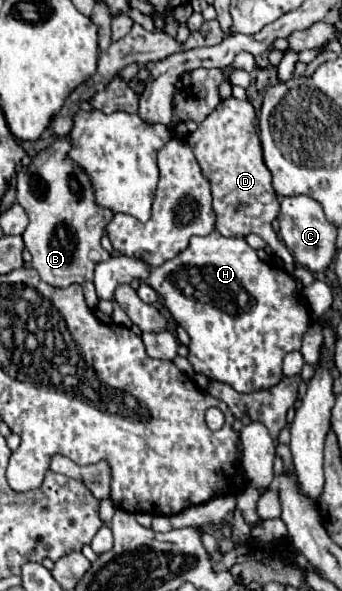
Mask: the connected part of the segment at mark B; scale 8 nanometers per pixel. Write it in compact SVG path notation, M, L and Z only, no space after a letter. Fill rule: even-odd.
M57 139L47 149L47 153L41 153L35 157L35 165L23 167L17 173L17 203L25 209L25 213L29 217L29 227L23 233L25 247L33 255L33 269L39 273L39 277L45 283L59 287L59 289L65 289L73 283L83 285L85 281L93 281L95 263L89 259L89 253L93 249L97 249L97 253L101 253L103 261L109 259L109 253L105 249L101 249L101 237L103 237L103 229L109 225L109 221L115 215L111 209L103 209L95 203L95 191L93 191L89 175L81 169L81 177L79 177L79 165L73 159L69 159L71 147L73 145L67 139ZM95 215L97 215L97 225L87 225L89 219Z

